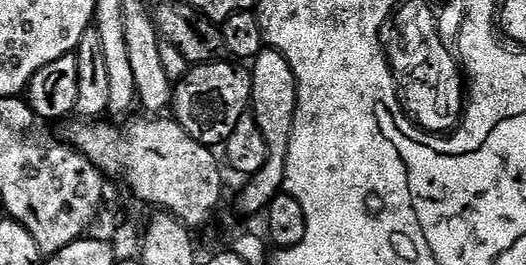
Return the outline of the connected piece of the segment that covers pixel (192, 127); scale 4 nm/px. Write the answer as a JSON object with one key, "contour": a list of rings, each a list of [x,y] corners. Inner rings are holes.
{"contour":[[[231,60],[195,64],[183,78],[174,83],[170,113],[181,124],[181,128],[185,128],[185,132],[189,132],[189,136],[193,136],[193,140],[197,140],[202,146],[222,147],[229,140],[229,132],[233,132],[237,120],[241,120],[241,116],[248,113],[251,104],[251,72],[250,69],[242,70],[239,66],[242,65]]]}

